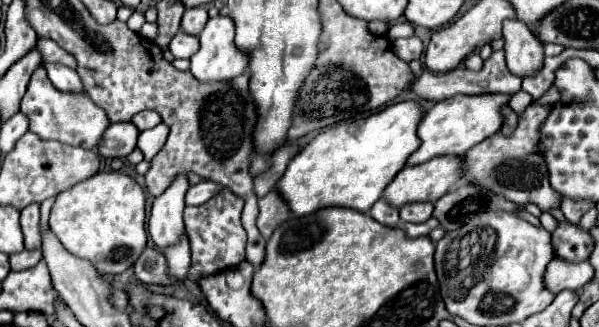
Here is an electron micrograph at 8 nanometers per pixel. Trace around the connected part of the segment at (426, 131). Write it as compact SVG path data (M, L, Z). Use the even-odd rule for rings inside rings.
M454 95L446 101L432 105L418 123L418 139L422 141L418 151L408 157L406 165L420 165L434 157L442 155L464 155L470 147L482 143L486 137L496 133L502 127L500 107L508 103L510 95Z

